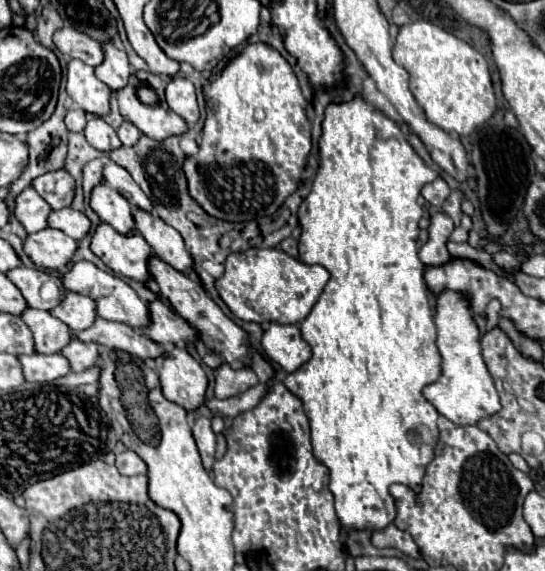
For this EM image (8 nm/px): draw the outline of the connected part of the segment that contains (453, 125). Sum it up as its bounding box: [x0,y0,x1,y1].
[392,21,496,135]

